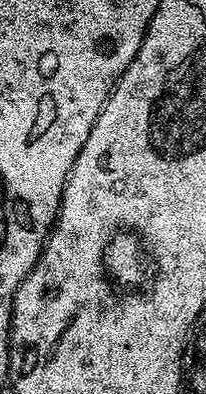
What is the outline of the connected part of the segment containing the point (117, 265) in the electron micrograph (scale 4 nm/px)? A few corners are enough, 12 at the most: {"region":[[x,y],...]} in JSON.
{"region":[[114,227],[98,251],[102,315],[150,299],[158,255],[142,227]]}

